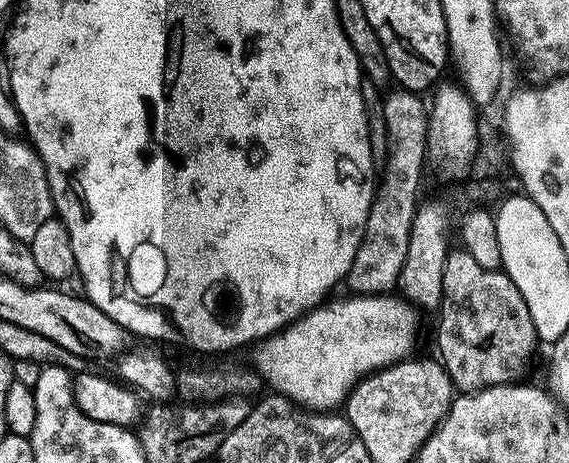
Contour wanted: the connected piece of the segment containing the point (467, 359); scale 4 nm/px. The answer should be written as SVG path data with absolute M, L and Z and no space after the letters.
M451 249L447 252L443 270L443 301L437 308L439 314L439 352L444 369L449 373L452 384L460 392L474 393L485 387L497 387L501 383L515 383L527 371L535 355L535 345L540 342L535 331L533 318L525 298L510 277L502 269L481 269L468 251Z

